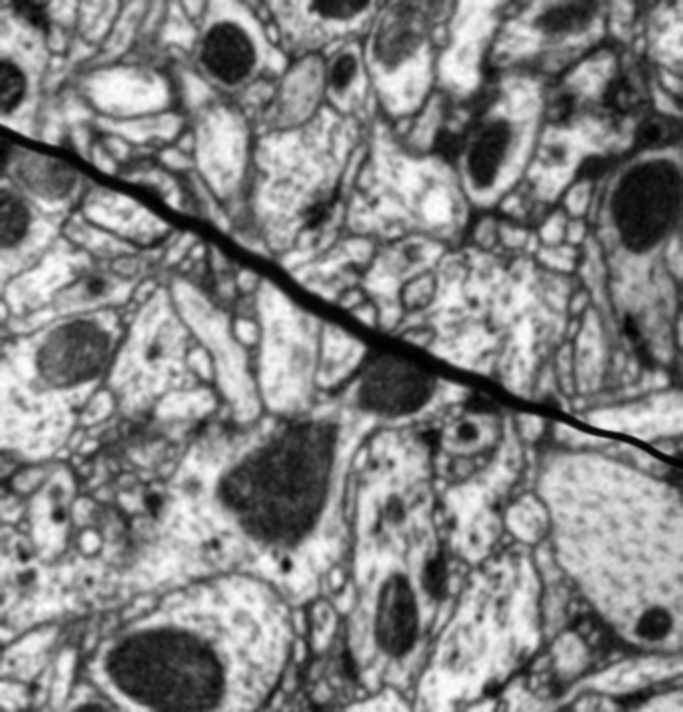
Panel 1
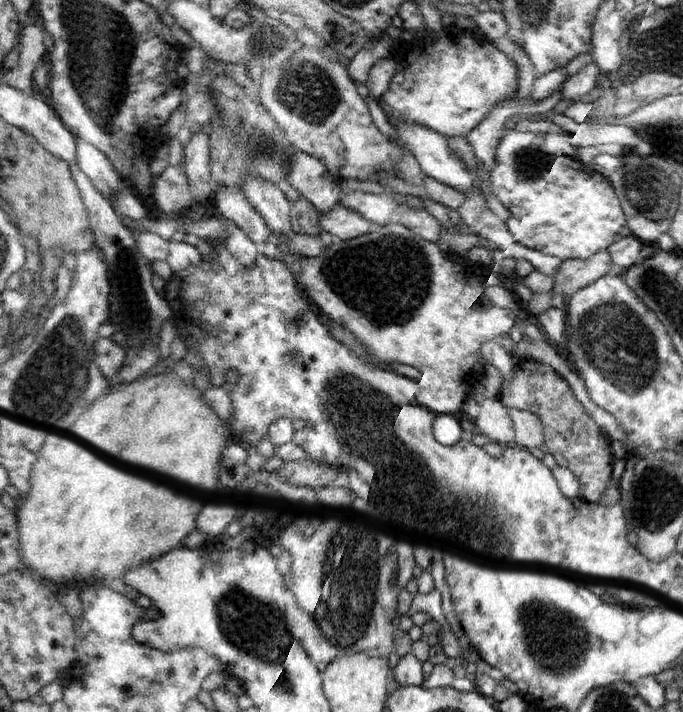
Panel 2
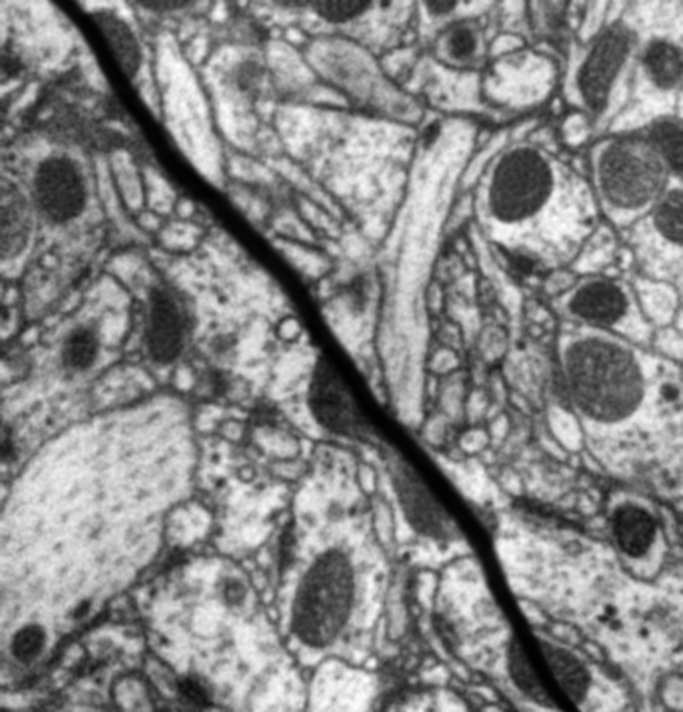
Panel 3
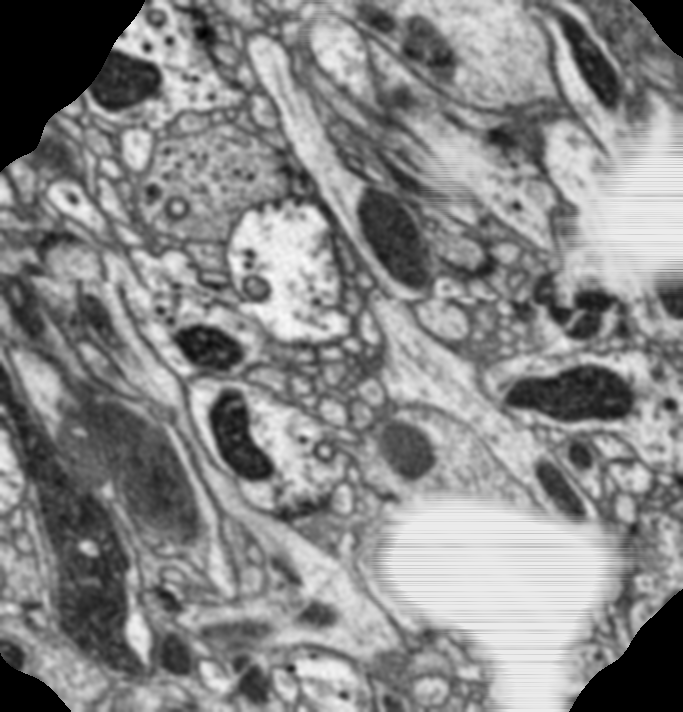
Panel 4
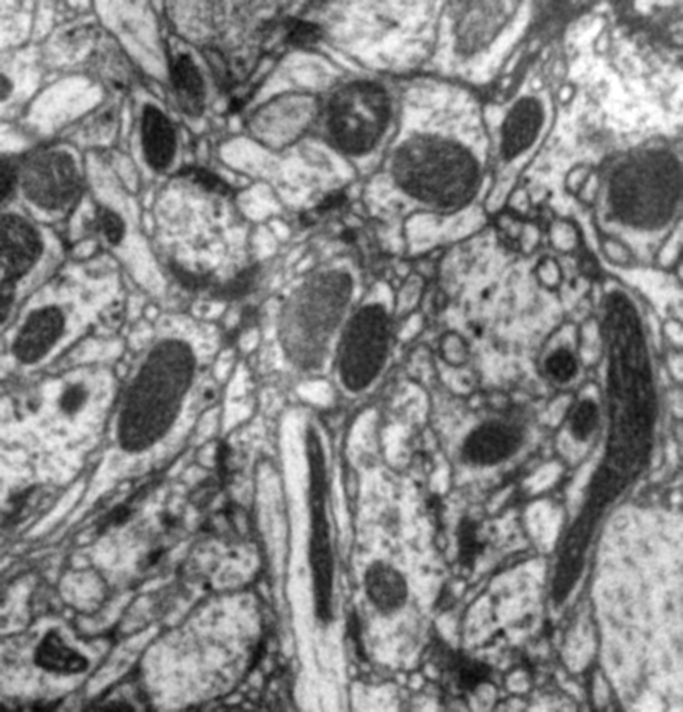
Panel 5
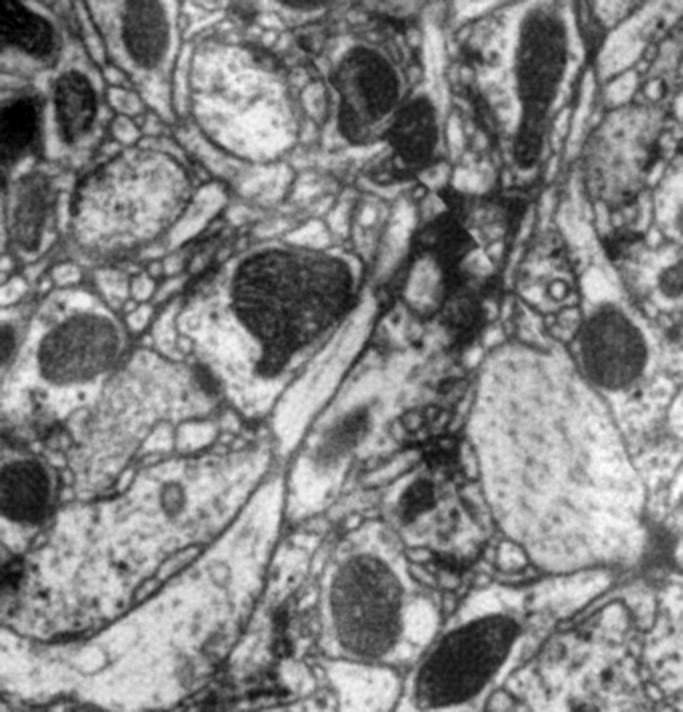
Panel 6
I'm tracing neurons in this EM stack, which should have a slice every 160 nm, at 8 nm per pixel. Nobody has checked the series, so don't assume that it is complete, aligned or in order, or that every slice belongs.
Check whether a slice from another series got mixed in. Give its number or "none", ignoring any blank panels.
4

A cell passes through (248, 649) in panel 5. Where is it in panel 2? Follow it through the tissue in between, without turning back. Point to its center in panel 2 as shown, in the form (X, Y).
(555, 643)

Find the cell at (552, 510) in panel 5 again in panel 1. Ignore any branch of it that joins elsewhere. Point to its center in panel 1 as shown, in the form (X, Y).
(527, 520)

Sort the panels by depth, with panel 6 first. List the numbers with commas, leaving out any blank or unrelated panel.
6, 2, 3, 1, 5

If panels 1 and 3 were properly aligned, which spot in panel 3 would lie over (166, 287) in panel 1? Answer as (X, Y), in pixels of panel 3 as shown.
(508, 317)

